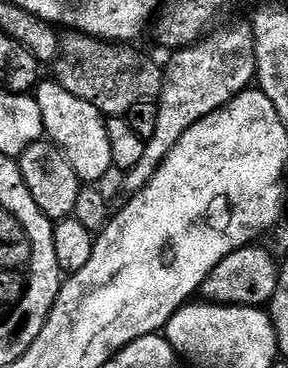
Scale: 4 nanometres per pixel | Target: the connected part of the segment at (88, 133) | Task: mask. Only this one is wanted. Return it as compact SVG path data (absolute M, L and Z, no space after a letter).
M54 78L44 79L35 85L33 95L37 106L41 106L43 131L46 139L63 151L65 158L69 158L69 166L73 166L80 181L99 182L107 171L112 171L111 155L109 154L109 134L107 120L102 112L97 110L85 98L77 98L65 86Z

